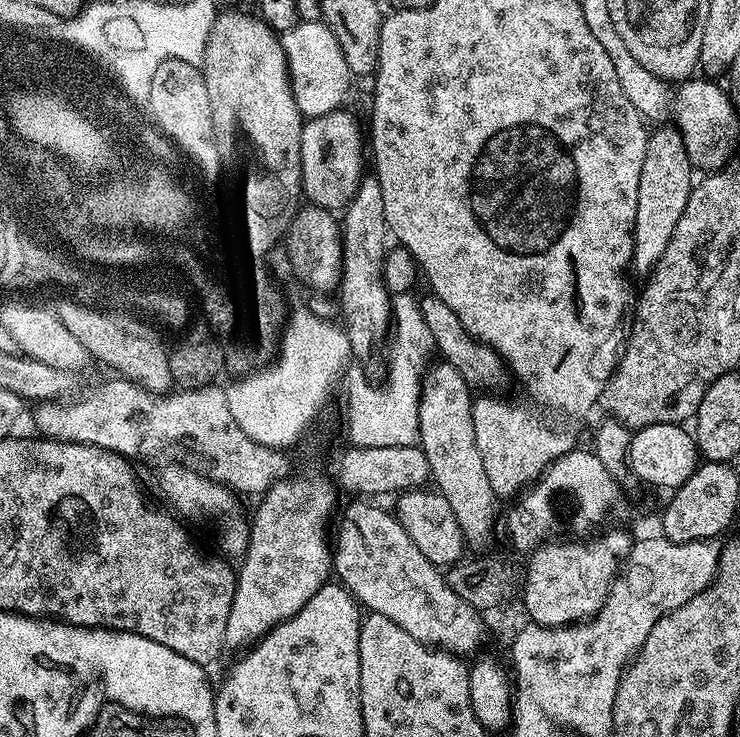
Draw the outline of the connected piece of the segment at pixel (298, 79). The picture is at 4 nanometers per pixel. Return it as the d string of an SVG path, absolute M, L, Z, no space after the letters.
M323 20L310 22L306 26L308 36L300 36L299 27L286 30L279 37L284 57L288 63L288 74L292 81L292 93L301 116L311 118L330 114L341 107L340 104L348 96L348 87L354 83L350 66L346 66L346 54L342 54L342 46L338 46L338 38Z

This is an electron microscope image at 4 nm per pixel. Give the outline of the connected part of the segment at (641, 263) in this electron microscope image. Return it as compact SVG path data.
M653 131L648 138L646 158L642 166L642 178L638 184L638 214L634 218L634 242L631 267L641 276L651 272L670 238L674 238L674 226L686 210L686 202L694 187L694 165L688 157L684 139L679 131Z

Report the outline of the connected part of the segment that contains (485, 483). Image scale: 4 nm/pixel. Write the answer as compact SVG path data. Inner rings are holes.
M445 360L438 362L436 365L433 363L421 377L419 445L429 462L437 491L449 502L459 528L463 530L465 543L469 547L482 546L494 530L498 498L493 494L475 441L472 408L474 394L456 367Z

